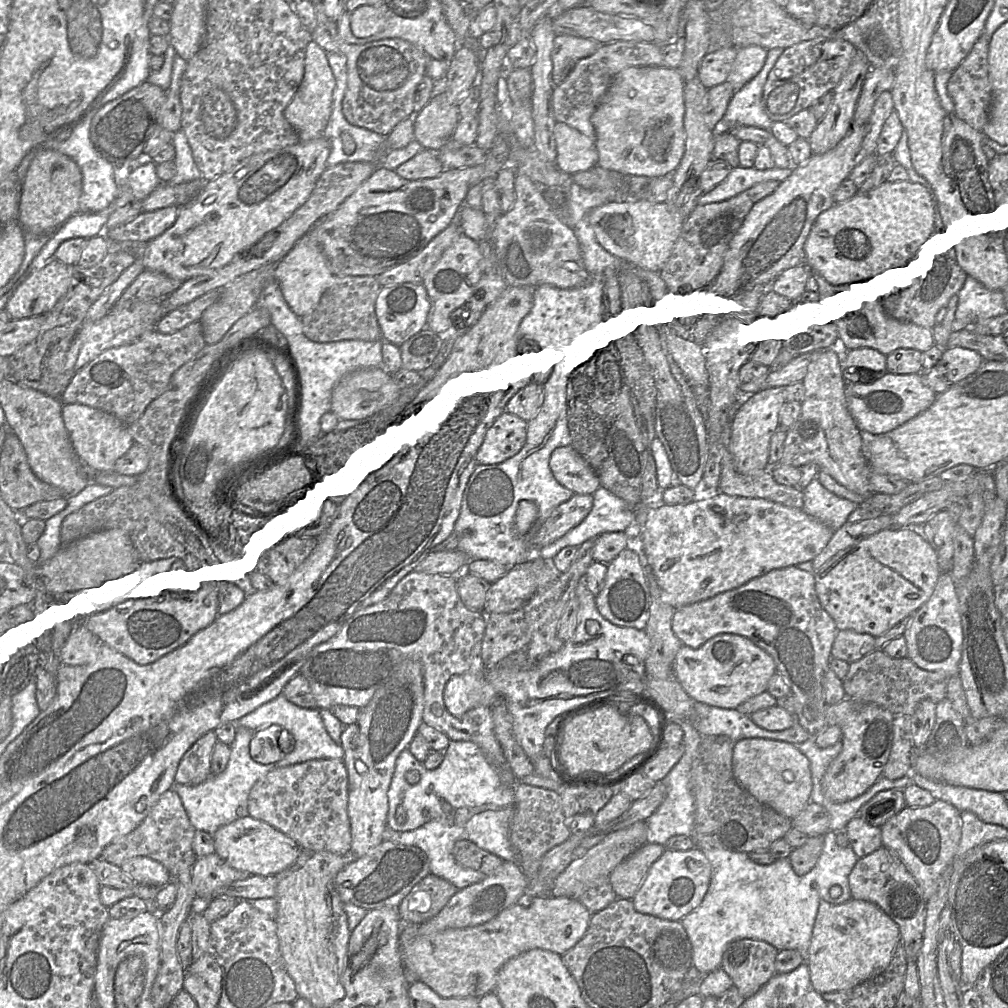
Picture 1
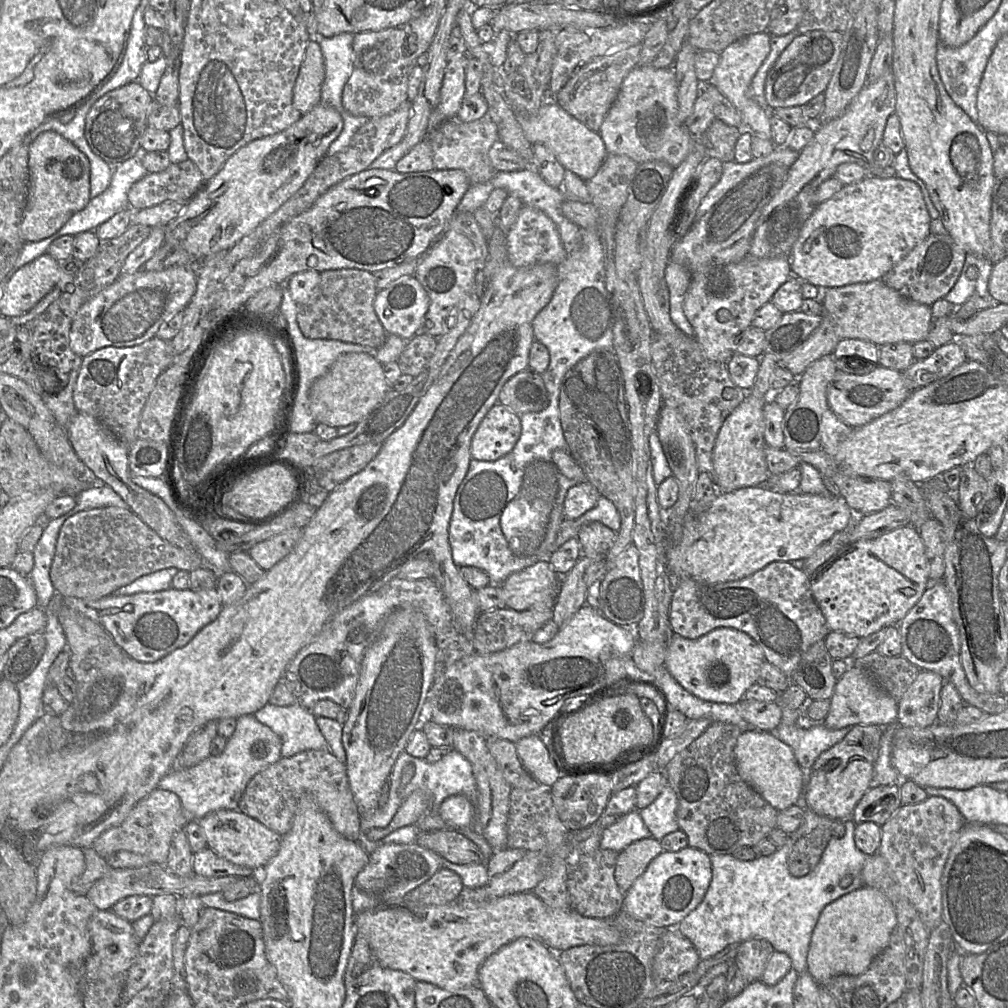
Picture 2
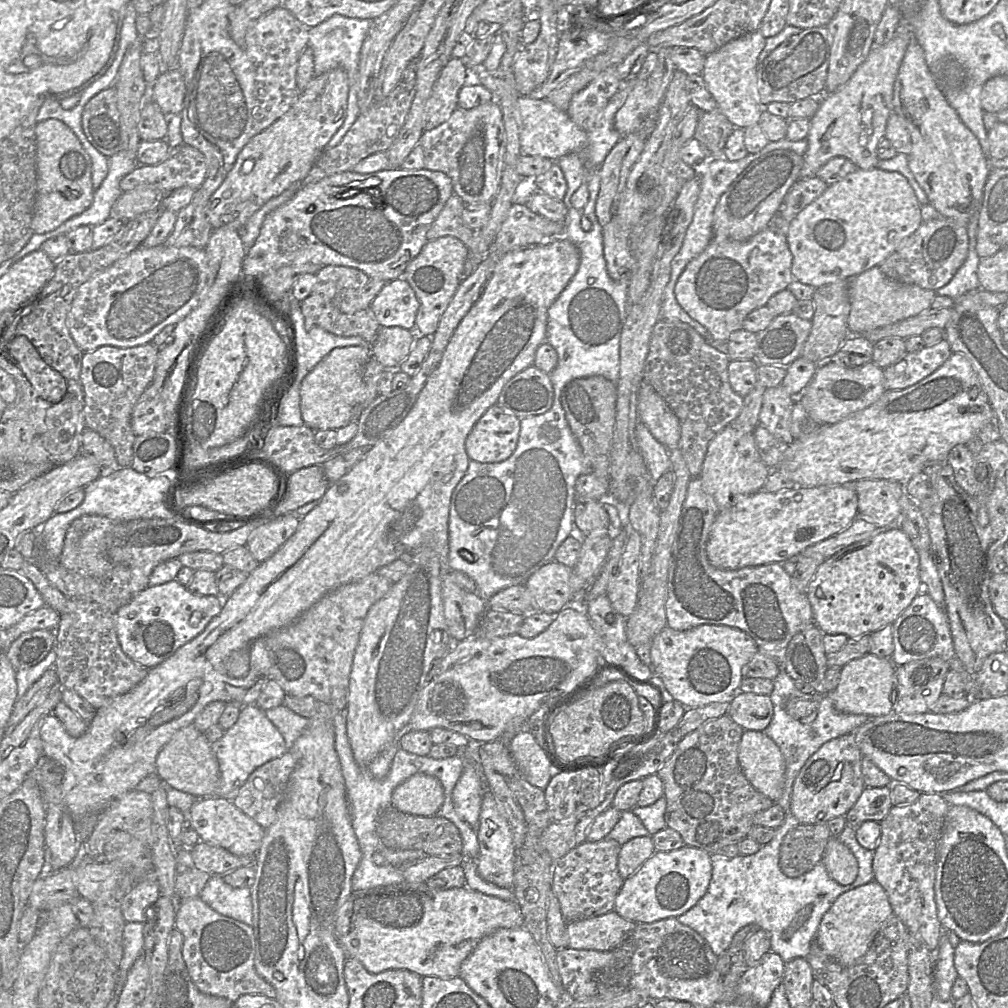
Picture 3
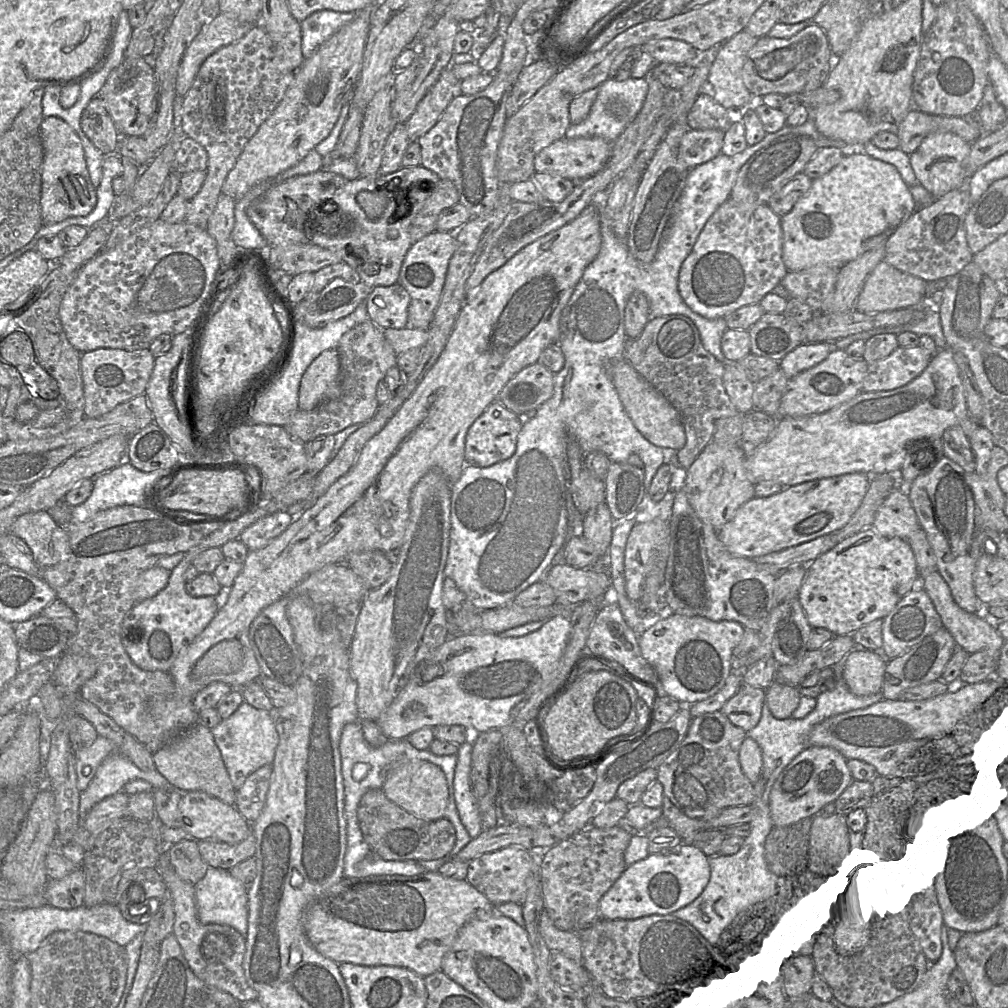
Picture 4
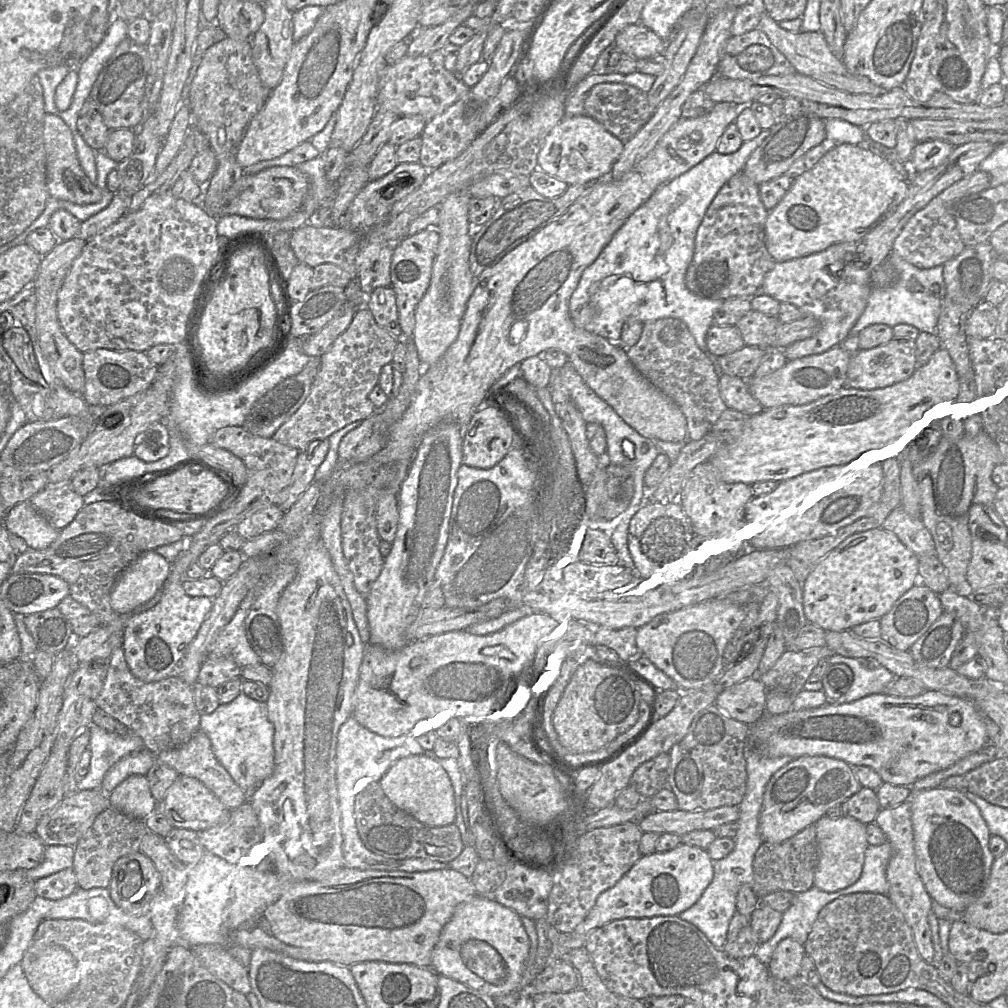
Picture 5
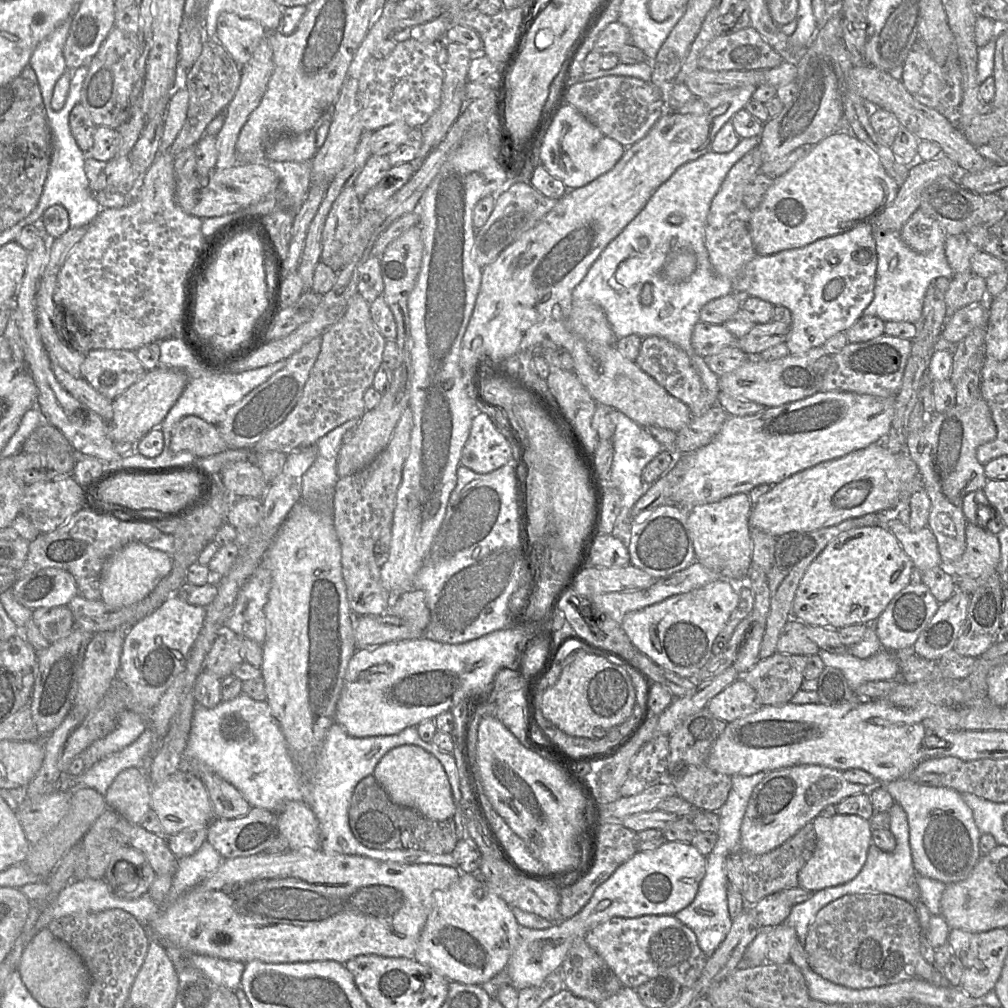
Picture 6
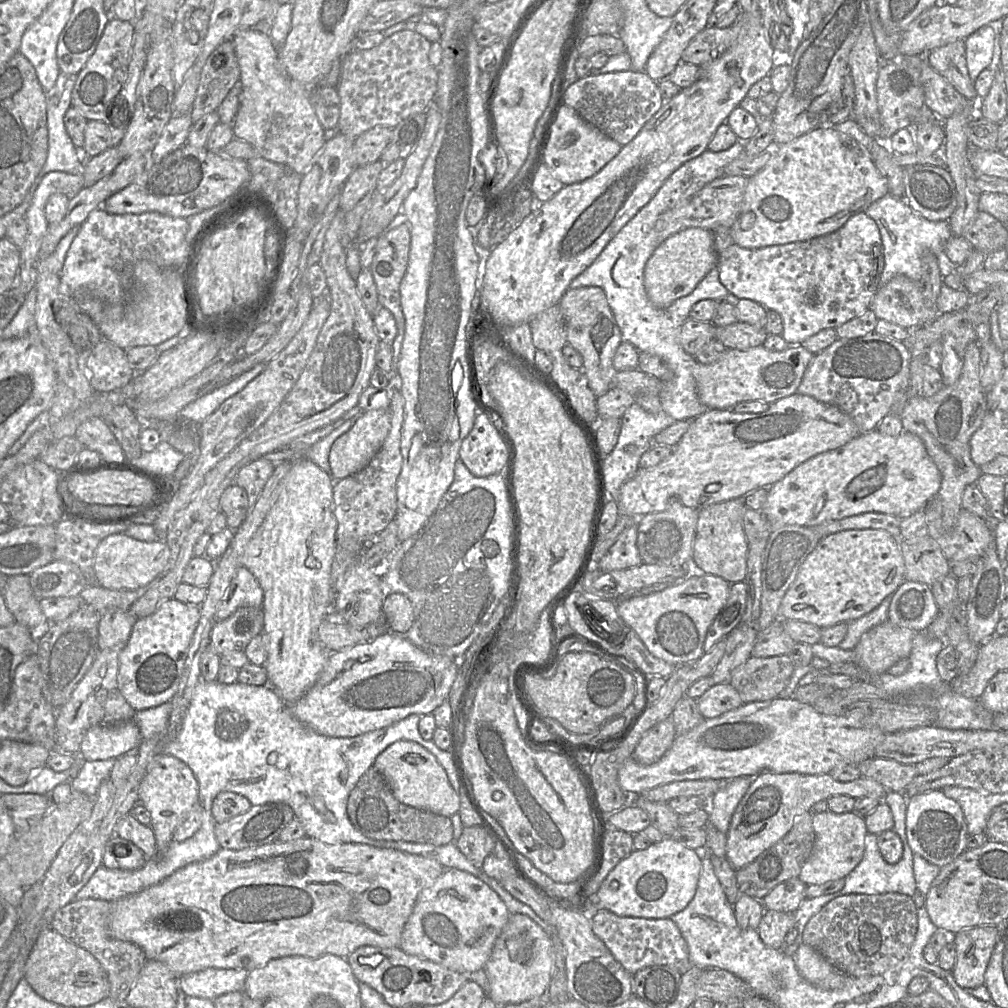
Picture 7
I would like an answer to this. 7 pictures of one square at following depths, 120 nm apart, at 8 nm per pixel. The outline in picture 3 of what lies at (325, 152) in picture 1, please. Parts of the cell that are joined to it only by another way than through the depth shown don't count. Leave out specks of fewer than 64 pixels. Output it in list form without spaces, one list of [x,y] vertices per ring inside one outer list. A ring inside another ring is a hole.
[[[340,68],[314,76],[307,88],[298,94],[285,114],[250,139],[239,152],[233,167],[208,201],[206,215],[213,229],[223,226],[237,230],[242,228],[268,200],[280,195],[292,183],[303,180],[307,176],[314,162],[345,120],[348,90],[347,74]]]

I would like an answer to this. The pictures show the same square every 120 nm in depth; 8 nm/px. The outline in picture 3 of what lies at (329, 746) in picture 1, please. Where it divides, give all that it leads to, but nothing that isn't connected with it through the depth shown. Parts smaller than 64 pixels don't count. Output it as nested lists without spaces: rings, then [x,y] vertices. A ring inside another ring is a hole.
[[[282,704],[265,710],[264,714],[282,735],[287,751],[304,732],[309,723],[309,719],[299,716]]]

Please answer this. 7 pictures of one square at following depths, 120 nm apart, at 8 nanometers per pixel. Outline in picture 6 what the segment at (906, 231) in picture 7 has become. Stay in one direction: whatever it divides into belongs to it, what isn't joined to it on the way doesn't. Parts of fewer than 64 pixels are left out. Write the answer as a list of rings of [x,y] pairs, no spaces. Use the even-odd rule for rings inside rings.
[[[873,228],[878,254],[874,298],[864,310],[866,316],[879,317],[884,322],[910,322],[916,324],[922,314],[923,303],[929,285],[938,277],[949,280],[954,273],[947,261],[945,246],[928,253],[919,253],[908,247],[901,238],[901,231]]]

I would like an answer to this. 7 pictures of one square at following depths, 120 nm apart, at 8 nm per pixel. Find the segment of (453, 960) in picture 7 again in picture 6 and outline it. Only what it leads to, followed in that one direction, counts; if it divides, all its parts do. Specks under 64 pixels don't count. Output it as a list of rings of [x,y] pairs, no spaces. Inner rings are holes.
[[[461,873],[456,884],[433,893],[433,907],[421,932],[415,960],[429,966],[447,978],[469,985],[482,985],[505,971],[508,960],[518,943],[519,924],[511,907],[490,891],[478,874]]]

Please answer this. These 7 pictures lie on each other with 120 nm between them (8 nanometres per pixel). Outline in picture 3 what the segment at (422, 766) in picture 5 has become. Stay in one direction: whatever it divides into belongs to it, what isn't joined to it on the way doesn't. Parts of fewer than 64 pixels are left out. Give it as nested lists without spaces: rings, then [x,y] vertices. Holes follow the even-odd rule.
[[[414,774],[398,785],[391,798],[392,805],[399,811],[423,817],[436,815],[443,802],[441,782],[425,774]]]

